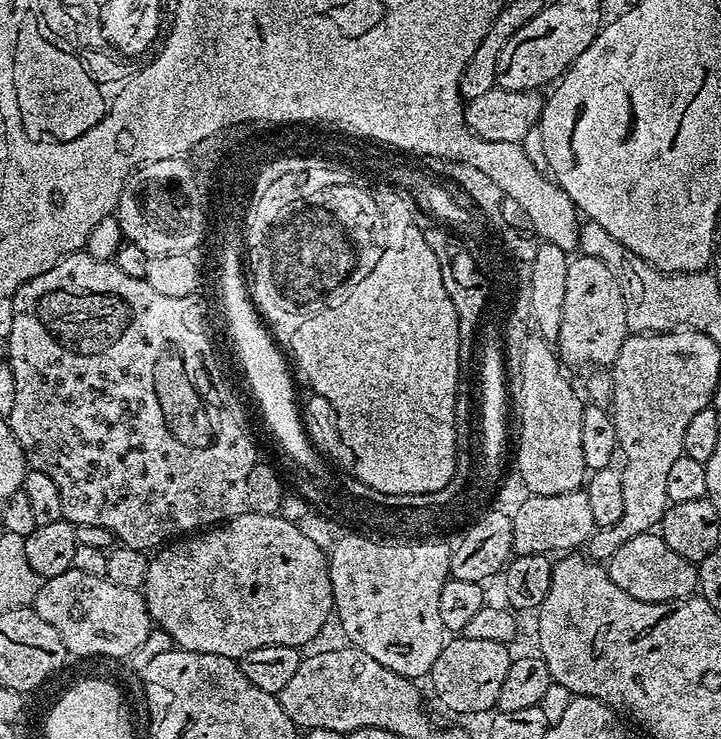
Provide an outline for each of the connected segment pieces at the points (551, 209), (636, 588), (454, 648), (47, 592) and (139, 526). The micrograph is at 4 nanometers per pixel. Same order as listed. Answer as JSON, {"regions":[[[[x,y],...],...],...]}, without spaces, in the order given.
{"regions":[[[[472,132],[472,140],[476,140],[476,164],[482,171],[482,174],[487,174],[510,198],[514,199],[525,211],[526,216],[529,218],[530,226],[533,233],[547,244],[558,246],[566,253],[571,253],[579,247],[580,243],[580,216],[576,207],[574,207],[572,199],[562,191],[559,184],[557,184],[551,177],[548,177],[542,170],[536,166],[535,162],[528,156],[527,152],[523,149],[521,143],[514,142],[490,142],[489,139],[484,139],[480,135]]],[[[643,532],[638,538],[630,538],[620,544],[612,559],[606,564],[608,576],[614,586],[622,586],[630,598],[638,598],[642,602],[666,602],[677,600],[683,596],[691,596],[698,588],[698,568],[695,563],[682,554],[674,554],[670,546],[655,532]]],[[[452,638],[447,641],[438,654],[438,662],[434,662],[430,673],[432,688],[436,696],[452,712],[484,712],[496,708],[496,699],[502,690],[502,682],[506,682],[506,670],[510,670],[513,657],[508,656],[509,645],[498,642],[482,642],[481,640],[466,640],[463,638]]],[[[74,567],[66,574],[58,574],[54,578],[44,580],[36,595],[34,607],[39,616],[46,618],[46,622],[50,622],[50,626],[58,630],[65,649],[76,656],[131,657],[132,652],[138,650],[142,642],[146,642],[154,627],[143,591],[118,586],[110,582],[107,576],[94,578],[90,574],[82,574]]],[[[81,250],[62,257],[53,268],[46,270],[46,274],[30,278],[30,282],[23,284],[11,296],[13,322],[6,345],[8,368],[12,371],[12,413],[7,413],[6,419],[14,438],[18,438],[22,446],[27,467],[42,470],[42,474],[46,474],[52,479],[54,486],[58,486],[58,494],[62,494],[63,519],[74,525],[102,526],[102,530],[113,532],[117,541],[125,548],[156,550],[161,547],[162,542],[233,520],[235,516],[248,511],[246,474],[250,474],[250,470],[258,463],[256,444],[248,433],[244,408],[216,361],[216,352],[208,337],[210,328],[206,323],[206,315],[200,309],[195,295],[170,298],[154,290],[154,286],[147,284],[144,279],[122,274],[122,270],[118,270],[111,259],[99,260],[86,253],[87,251]]]]}

